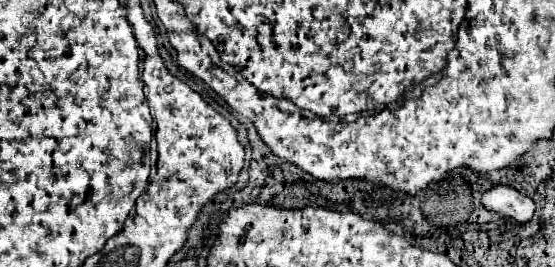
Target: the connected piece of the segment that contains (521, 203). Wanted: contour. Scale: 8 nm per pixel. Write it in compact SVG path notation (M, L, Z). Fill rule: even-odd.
M496 186L482 196L482 204L494 212L514 218L516 222L528 222L534 214L534 202L526 194L512 186Z

